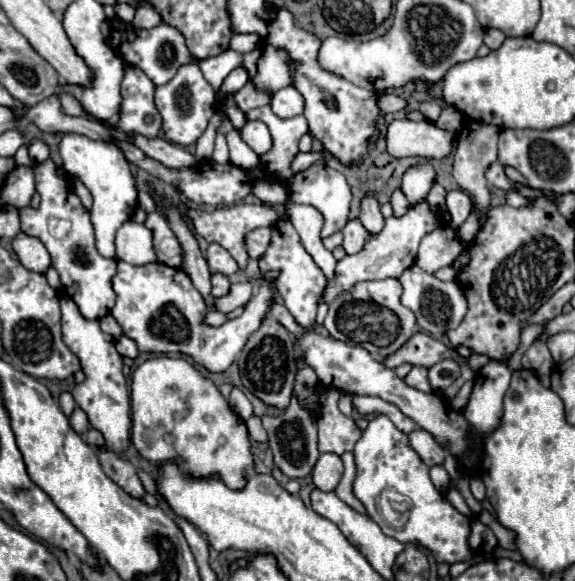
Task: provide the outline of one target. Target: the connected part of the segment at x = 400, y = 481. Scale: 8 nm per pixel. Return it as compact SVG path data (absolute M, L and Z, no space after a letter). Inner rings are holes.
M376 415L374 419L368 421L368 427L362 431L362 437L354 447L354 457L358 467L354 481L354 495L364 503L366 513L380 525L380 529L388 537L394 537L400 543L414 543L428 549L436 559L436 563L452 565L458 561L472 559L474 553L468 545L470 517L456 511L450 501L444 501L444 495L432 485L428 477L428 467L420 461L420 457L416 457L416 451L408 445L408 435L398 431L388 417ZM382 495L386 497L386 501L390 501L394 511L396 503L404 501L412 503L410 511L404 511L404 515L408 515L408 521L402 529L394 529L384 523L378 503Z

